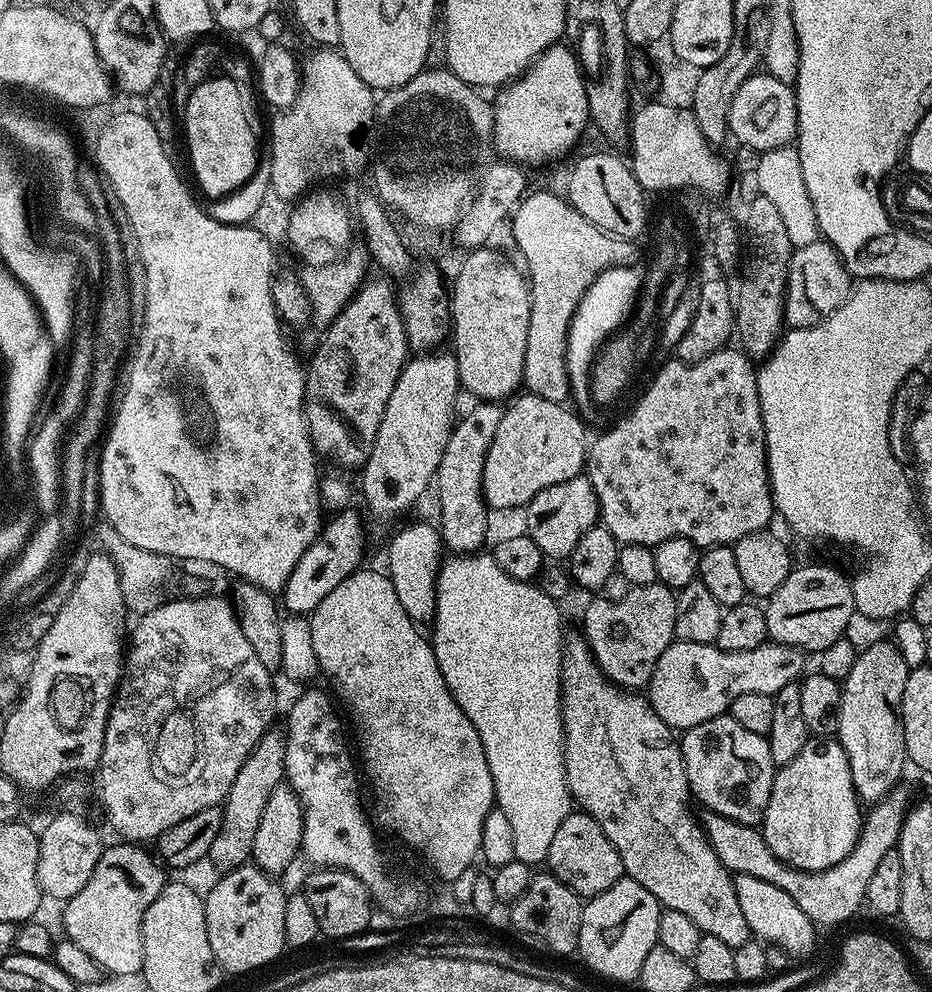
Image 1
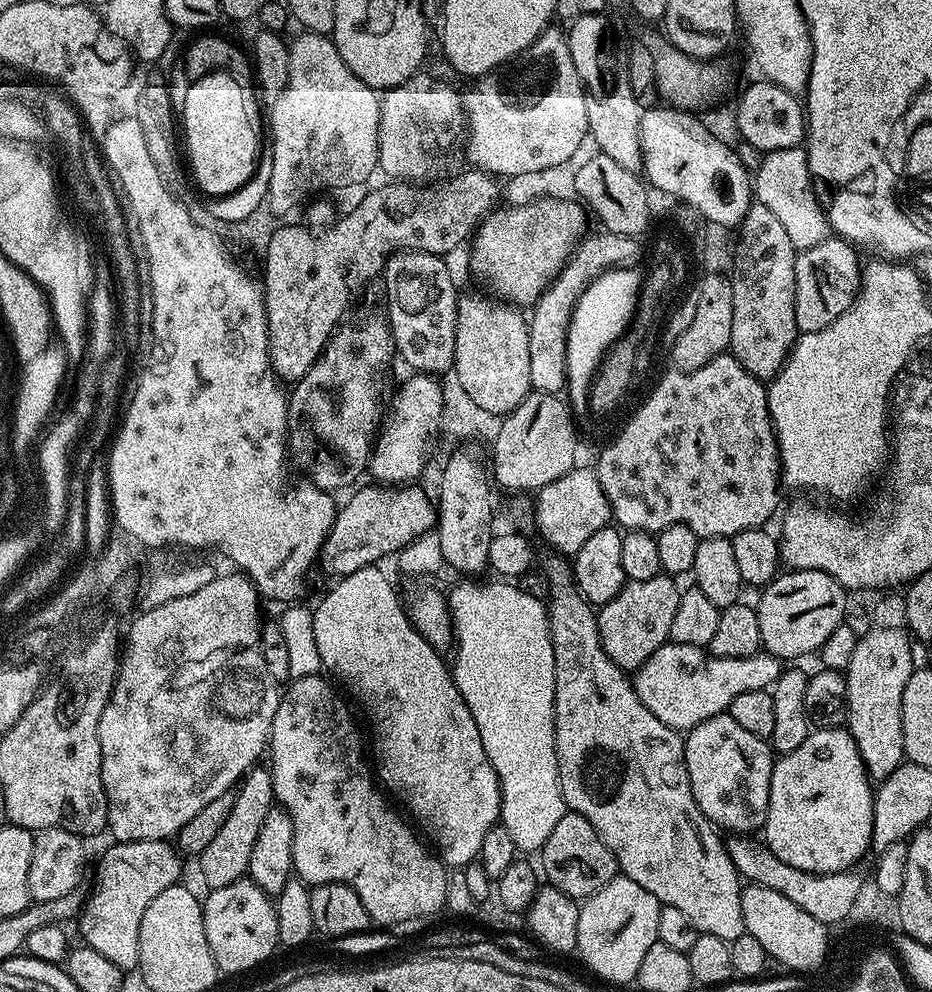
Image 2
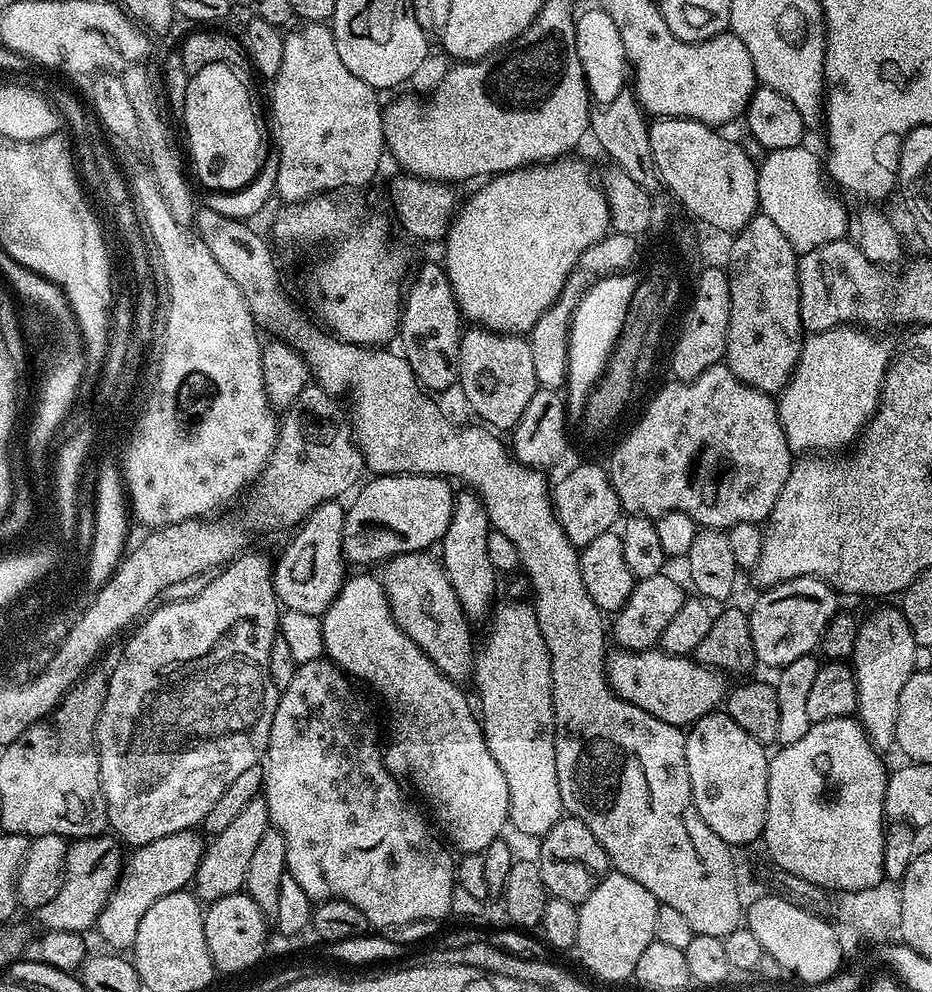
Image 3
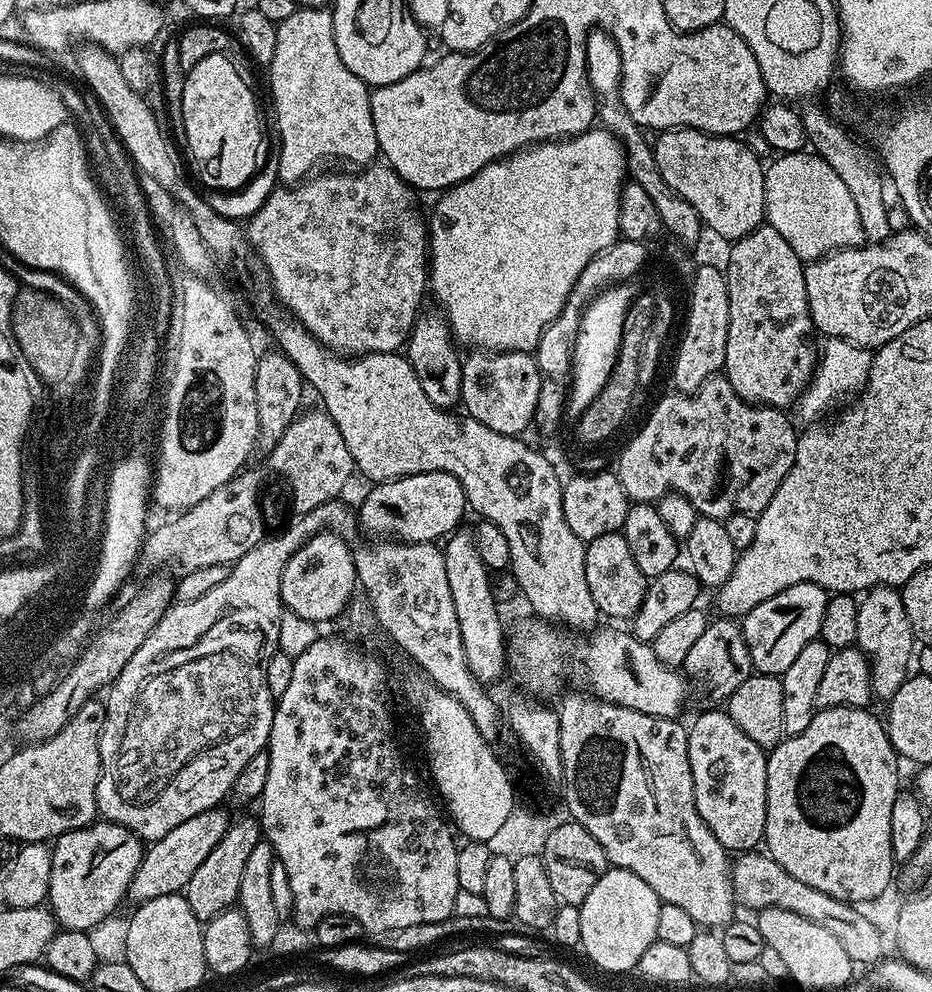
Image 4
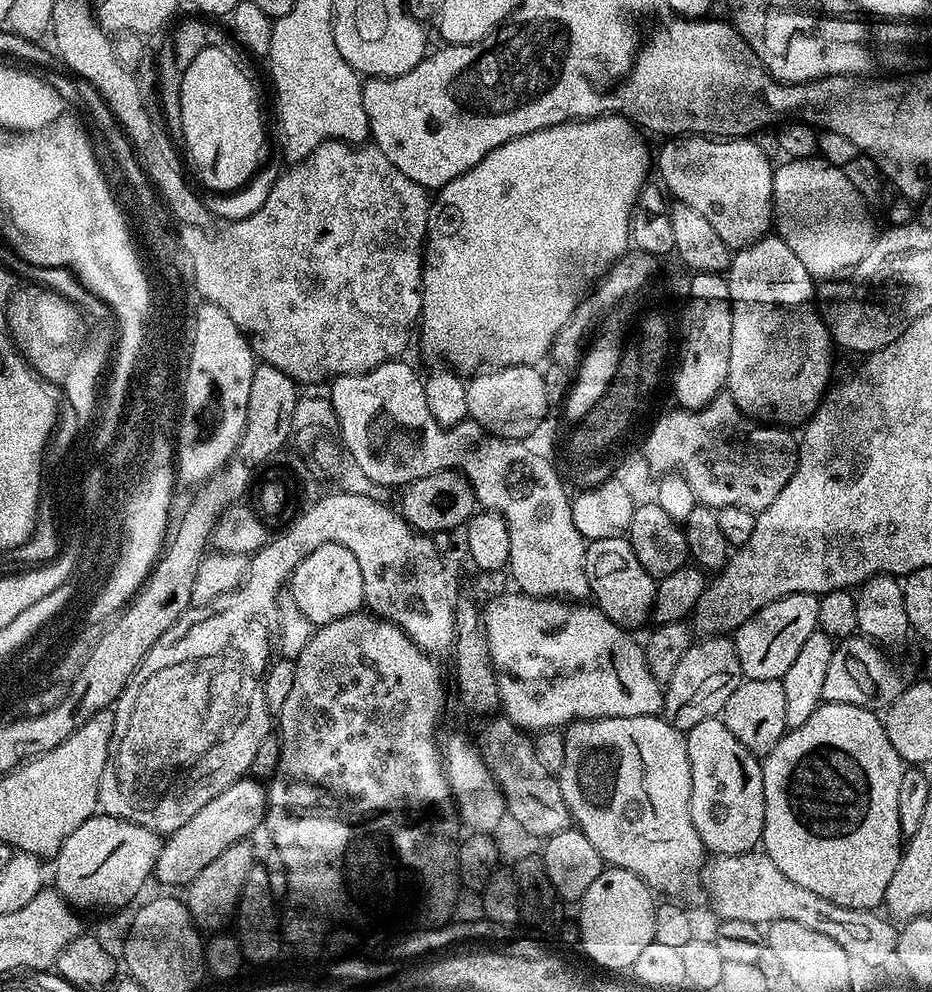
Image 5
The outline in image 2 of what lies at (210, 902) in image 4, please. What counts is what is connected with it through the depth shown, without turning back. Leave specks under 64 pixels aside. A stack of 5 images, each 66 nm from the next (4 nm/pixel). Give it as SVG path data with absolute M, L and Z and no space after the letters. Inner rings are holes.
M253 766L244 773L235 789L236 797L230 815L226 817L226 822L220 827L216 837L211 840L210 846L206 846L206 850L198 857L200 872L209 889L230 886L230 882L245 879L258 830L262 830L262 822L266 822L266 814L270 814L276 799L272 773L267 767L260 767Z

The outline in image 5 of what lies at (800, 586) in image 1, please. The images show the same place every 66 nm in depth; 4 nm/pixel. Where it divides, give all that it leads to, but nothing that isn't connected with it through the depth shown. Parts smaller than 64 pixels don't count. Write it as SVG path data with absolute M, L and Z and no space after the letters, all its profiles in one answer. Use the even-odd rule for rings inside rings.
M799 592L786 598L778 598L778 602L770 602L770 606L762 606L762 610L758 610L749 620L742 622L742 626L734 633L734 639L744 679L783 681L786 670L794 666L794 658L798 658L798 650L802 650L806 638L810 638L810 634L818 630L819 613L820 596L811 592Z

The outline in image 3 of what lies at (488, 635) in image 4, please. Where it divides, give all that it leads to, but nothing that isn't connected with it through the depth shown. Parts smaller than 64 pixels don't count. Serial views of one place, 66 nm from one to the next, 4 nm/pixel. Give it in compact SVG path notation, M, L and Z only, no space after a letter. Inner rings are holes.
M470 490L459 491L456 495L454 514L451 515L450 526L440 543L440 561L454 588L455 596L469 621L484 621L491 615L494 608L492 598L496 590L498 573L487 553L489 534L492 531L484 504Z

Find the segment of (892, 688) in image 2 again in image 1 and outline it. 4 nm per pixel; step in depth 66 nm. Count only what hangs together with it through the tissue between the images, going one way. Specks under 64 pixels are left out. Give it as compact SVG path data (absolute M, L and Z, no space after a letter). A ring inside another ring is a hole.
M883 639L857 655L854 667L842 682L840 704L834 713L834 736L846 750L856 795L868 806L879 803L889 790L901 783L900 775L908 760L900 707L909 671L895 644Z

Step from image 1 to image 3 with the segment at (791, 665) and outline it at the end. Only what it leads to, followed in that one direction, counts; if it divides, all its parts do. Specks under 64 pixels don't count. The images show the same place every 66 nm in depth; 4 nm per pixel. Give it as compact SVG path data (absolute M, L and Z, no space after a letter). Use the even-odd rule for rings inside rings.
M616 650L606 660L608 685L626 702L662 718L662 722L677 726L691 726L707 714L717 711L725 703L730 691L725 673L707 668L692 656L671 656L663 650L629 652Z

